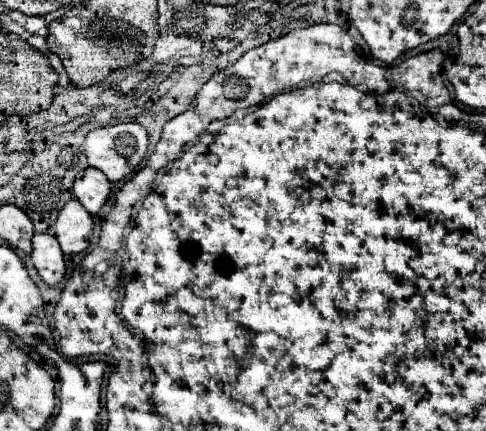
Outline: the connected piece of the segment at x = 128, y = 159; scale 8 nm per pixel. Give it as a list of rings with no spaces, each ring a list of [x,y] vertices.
[[[118,123],[112,127],[100,127],[90,131],[84,141],[84,153],[88,157],[88,165],[100,169],[110,181],[120,181],[126,175],[130,175],[144,159],[146,151],[148,151],[146,129],[138,123]]]

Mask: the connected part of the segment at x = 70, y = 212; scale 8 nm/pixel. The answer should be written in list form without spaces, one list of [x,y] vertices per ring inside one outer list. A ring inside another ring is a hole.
[[[68,201],[58,219],[56,219],[56,239],[60,243],[60,249],[70,257],[76,253],[82,253],[88,243],[90,243],[90,235],[92,235],[92,215],[86,213],[86,209],[76,201]]]

